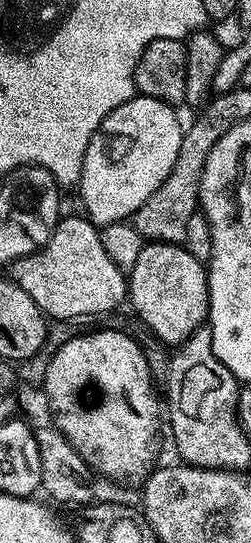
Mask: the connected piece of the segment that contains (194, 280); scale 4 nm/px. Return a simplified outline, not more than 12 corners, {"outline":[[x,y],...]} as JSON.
{"outline":[[144,242],[129,307],[163,343],[209,319],[207,267]]}

